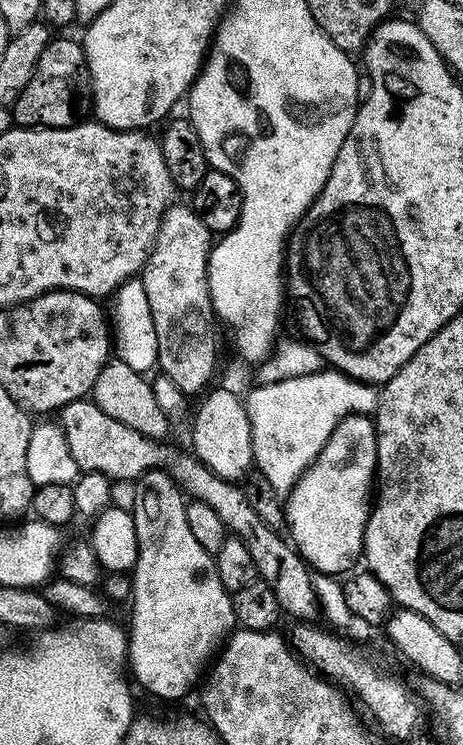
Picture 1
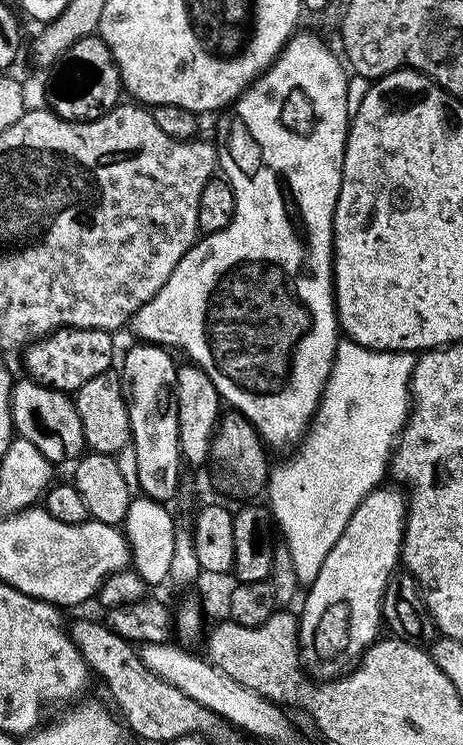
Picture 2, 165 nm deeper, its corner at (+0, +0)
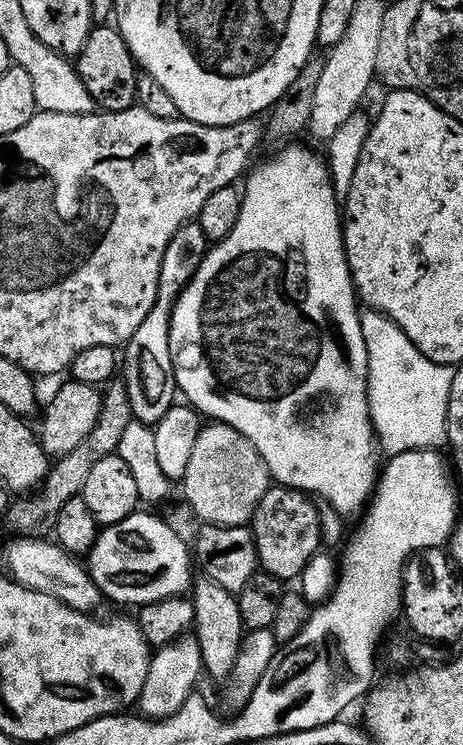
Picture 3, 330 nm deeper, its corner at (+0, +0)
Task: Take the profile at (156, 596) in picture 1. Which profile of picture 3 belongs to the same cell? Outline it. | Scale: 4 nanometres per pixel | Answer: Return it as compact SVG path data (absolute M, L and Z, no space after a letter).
M199 223L184 224L170 238L170 246L162 256L162 266L158 276L158 294L150 314L142 318L138 330L130 334L127 344L122 348L122 379L126 394L130 394L130 410L133 417L140 422L155 426L172 407L178 396L174 366L170 354L170 318L172 305L190 278L202 266L202 258L208 252L210 242L202 234Z

